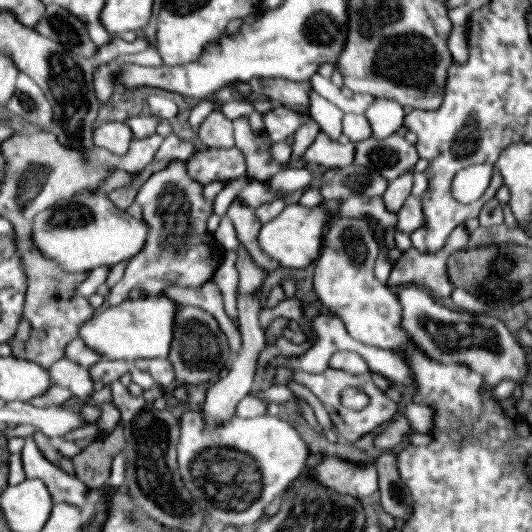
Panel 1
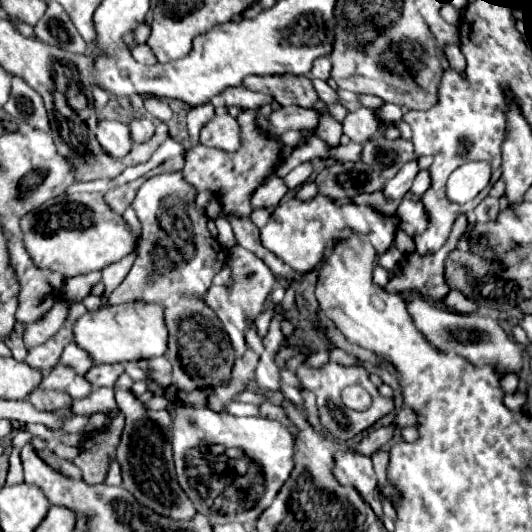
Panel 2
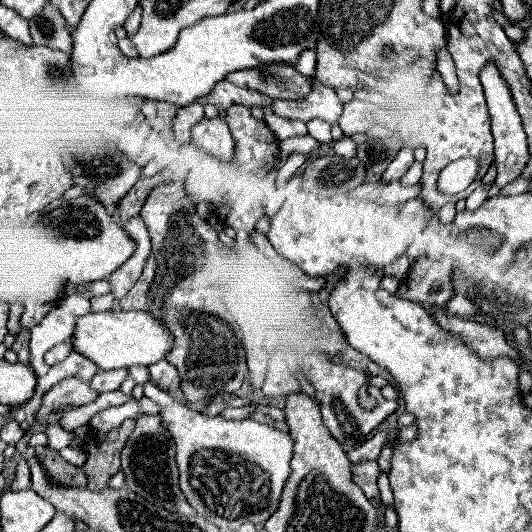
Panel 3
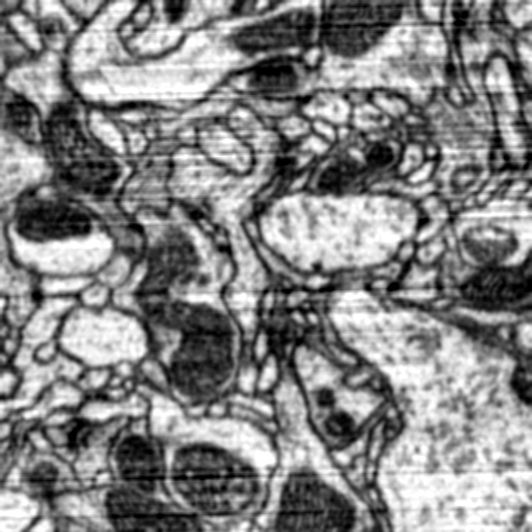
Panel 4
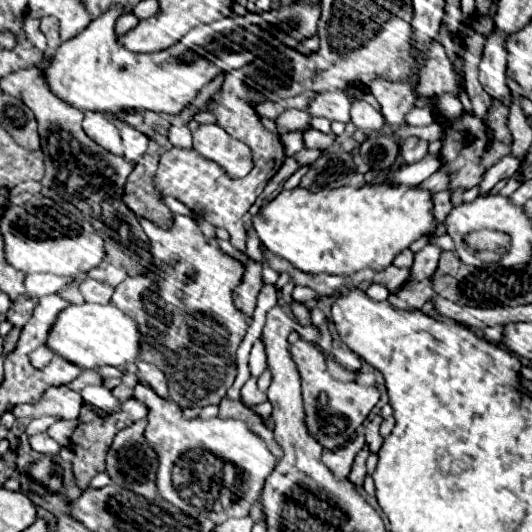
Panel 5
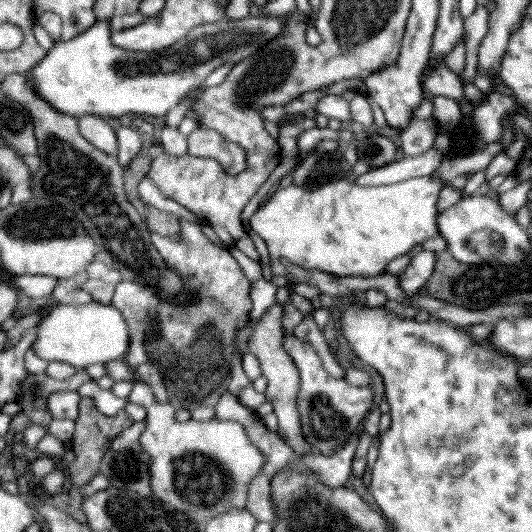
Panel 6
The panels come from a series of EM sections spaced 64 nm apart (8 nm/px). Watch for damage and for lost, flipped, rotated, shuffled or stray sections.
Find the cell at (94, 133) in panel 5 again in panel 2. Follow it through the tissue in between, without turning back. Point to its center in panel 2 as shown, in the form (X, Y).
(115, 137)

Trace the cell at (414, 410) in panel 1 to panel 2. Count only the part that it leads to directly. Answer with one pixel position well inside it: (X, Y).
(407, 418)

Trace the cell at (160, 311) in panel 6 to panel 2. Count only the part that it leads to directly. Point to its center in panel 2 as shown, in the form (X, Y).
(177, 259)

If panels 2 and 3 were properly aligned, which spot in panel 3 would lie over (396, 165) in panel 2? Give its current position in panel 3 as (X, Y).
(387, 162)

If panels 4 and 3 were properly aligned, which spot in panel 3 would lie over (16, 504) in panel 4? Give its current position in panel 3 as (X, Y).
(25, 508)

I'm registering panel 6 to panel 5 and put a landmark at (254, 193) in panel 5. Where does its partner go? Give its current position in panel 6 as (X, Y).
(254, 193)

